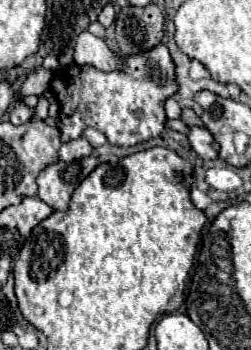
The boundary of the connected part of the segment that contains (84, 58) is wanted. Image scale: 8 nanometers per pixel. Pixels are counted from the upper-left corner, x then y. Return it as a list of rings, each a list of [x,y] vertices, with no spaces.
[[[83,31],[77,37],[75,49],[73,49],[73,61],[77,65],[99,67],[99,71],[113,71],[123,67],[121,59],[115,57],[115,53],[107,47],[107,43],[89,31]]]

